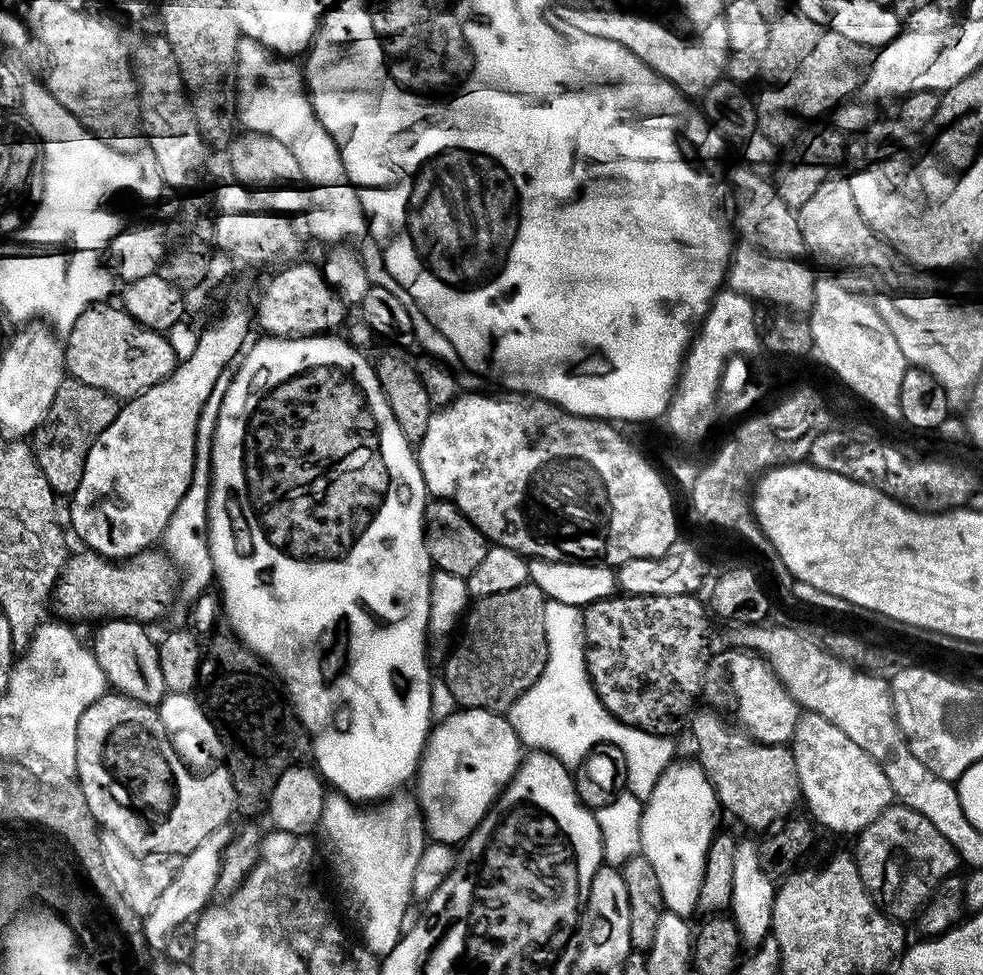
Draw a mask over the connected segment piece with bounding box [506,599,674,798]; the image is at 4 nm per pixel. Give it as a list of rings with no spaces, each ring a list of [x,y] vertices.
[[[545,599],[544,621],[548,661],[542,674],[514,701],[506,713],[521,745],[532,750],[551,752],[563,764],[579,765],[582,751],[601,744],[613,744],[626,758],[626,788],[635,796],[646,798],[654,790],[658,778],[673,763],[672,740],[657,732],[647,732],[615,720],[604,709],[598,694],[588,679],[584,664],[582,616],[577,605]]]

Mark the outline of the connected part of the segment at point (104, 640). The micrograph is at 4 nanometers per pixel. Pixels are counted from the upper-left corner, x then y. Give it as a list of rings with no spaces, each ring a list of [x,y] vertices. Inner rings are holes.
[[[105,619],[101,623],[100,629],[96,632],[96,637],[93,638],[92,644],[90,640],[90,651],[96,657],[98,666],[102,670],[105,681],[109,685],[112,684],[117,693],[121,696],[129,696],[131,700],[137,700],[140,704],[147,704],[149,706],[159,705],[160,701],[166,695],[166,689],[163,682],[162,668],[159,666],[159,650],[157,648],[157,641],[151,640],[148,637],[149,630],[143,623],[133,622],[127,619]]]

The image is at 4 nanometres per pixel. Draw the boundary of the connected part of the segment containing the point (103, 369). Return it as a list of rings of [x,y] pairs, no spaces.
[[[95,303],[71,321],[68,341],[62,344],[64,366],[71,379],[117,398],[131,398],[171,376],[178,363],[178,355],[164,341],[161,333],[144,328],[130,318],[123,307],[111,308],[110,304]]]

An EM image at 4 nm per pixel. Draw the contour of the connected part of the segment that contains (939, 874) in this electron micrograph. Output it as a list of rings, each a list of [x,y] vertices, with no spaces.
[[[896,802],[870,822],[855,837],[854,859],[860,877],[873,900],[894,920],[908,922],[931,900],[933,892],[946,877],[957,871],[958,857],[952,843],[938,832],[938,826]]]

